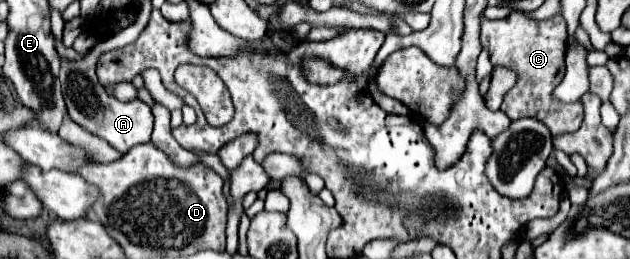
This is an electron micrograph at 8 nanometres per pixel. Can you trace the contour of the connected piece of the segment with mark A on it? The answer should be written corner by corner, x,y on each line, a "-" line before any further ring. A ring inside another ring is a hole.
96,45
80,61
62,59
62,67
60,67
62,93
66,99
66,107
68,107
70,117
78,125
86,127
90,133
106,139
116,151
120,151
124,155
134,145
150,143
154,115
146,103
142,103
142,101
122,103
114,95
110,95
106,89
102,89
102,85
98,83
98,77
96,77
96,61
102,51
104,51
102,45

